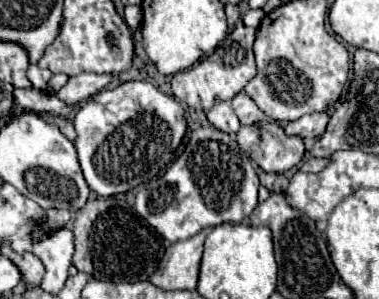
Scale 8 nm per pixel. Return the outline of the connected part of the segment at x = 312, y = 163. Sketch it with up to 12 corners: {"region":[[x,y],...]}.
{"region":[[307,158],[301,164],[303,172],[321,172],[329,158]]}

